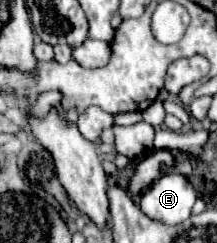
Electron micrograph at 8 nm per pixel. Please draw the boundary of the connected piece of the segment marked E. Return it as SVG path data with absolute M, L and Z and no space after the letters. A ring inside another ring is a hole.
M169 172L141 194L141 210L151 220L173 226L189 218L195 198L197 194L191 182L177 172Z

